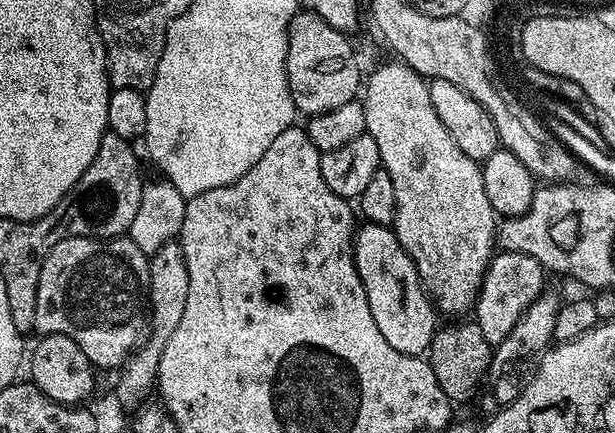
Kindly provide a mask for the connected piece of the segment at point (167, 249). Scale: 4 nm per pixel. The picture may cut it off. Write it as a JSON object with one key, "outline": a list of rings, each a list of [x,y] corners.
{"outline":[[[172,241],[161,245],[155,255],[150,256],[149,277],[151,278],[151,294],[149,296],[149,330],[147,340],[136,347],[131,355],[118,368],[115,379],[115,395],[123,407],[138,409],[144,406],[147,394],[152,394],[159,377],[161,353],[165,353],[165,345],[169,345],[169,337],[173,337],[173,329],[181,322],[185,313],[185,301],[189,301],[189,275],[183,260],[183,251],[178,242]]]}

